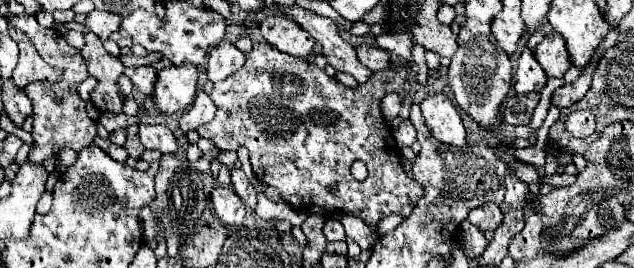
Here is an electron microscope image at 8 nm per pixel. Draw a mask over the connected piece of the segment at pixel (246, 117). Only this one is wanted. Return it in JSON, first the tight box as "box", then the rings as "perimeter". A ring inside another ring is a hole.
{"box":[198,41,424,227],"perimeter":[[[254,41],[252,51],[246,55],[244,67],[232,73],[228,79],[214,83],[210,99],[214,101],[218,111],[210,123],[198,127],[198,133],[200,137],[208,137],[218,149],[224,151],[238,151],[238,147],[248,147],[250,163],[256,177],[264,185],[276,187],[280,197],[294,211],[320,217],[350,213],[360,217],[366,225],[376,227],[380,219],[392,213],[398,213],[406,219],[424,191],[420,183],[416,183],[404,173],[400,149],[380,109],[382,97],[388,91],[404,89],[404,83],[410,77],[410,65],[392,63],[392,67],[372,73],[368,83],[352,89],[340,85],[340,81],[328,77],[326,71],[306,59],[284,55],[280,49],[272,47],[266,41]],[[356,159],[364,161],[368,167],[368,177],[364,181],[356,181],[350,173],[350,165]]]}

